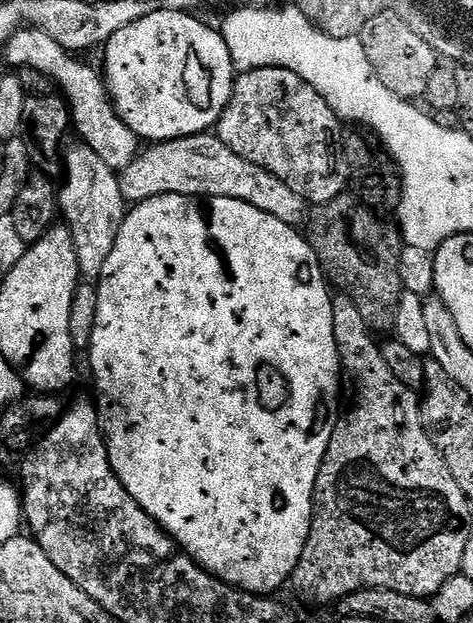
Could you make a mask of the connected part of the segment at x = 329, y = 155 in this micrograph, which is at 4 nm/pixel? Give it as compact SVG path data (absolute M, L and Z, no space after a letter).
M272 66L271 68L247 70L236 75L233 91L231 92L231 100L227 104L227 108L222 112L221 119L217 121L215 133L218 138L223 140L223 144L227 144L227 148L231 148L231 152L235 152L235 156L243 156L243 160L251 160L251 164L271 172L271 176L279 176L279 180L283 180L287 184L287 188L291 188L291 192L295 192L300 198L305 199L306 203L320 204L335 200L347 186L346 175L343 173L342 167L339 165L338 155L335 153L335 143L339 138L337 125L339 125L339 119L336 112L329 107L327 100L323 100L323 96L319 96L319 92L315 92L315 88L311 88L311 84L307 84L307 80L303 80L298 74L291 72L287 68Z

